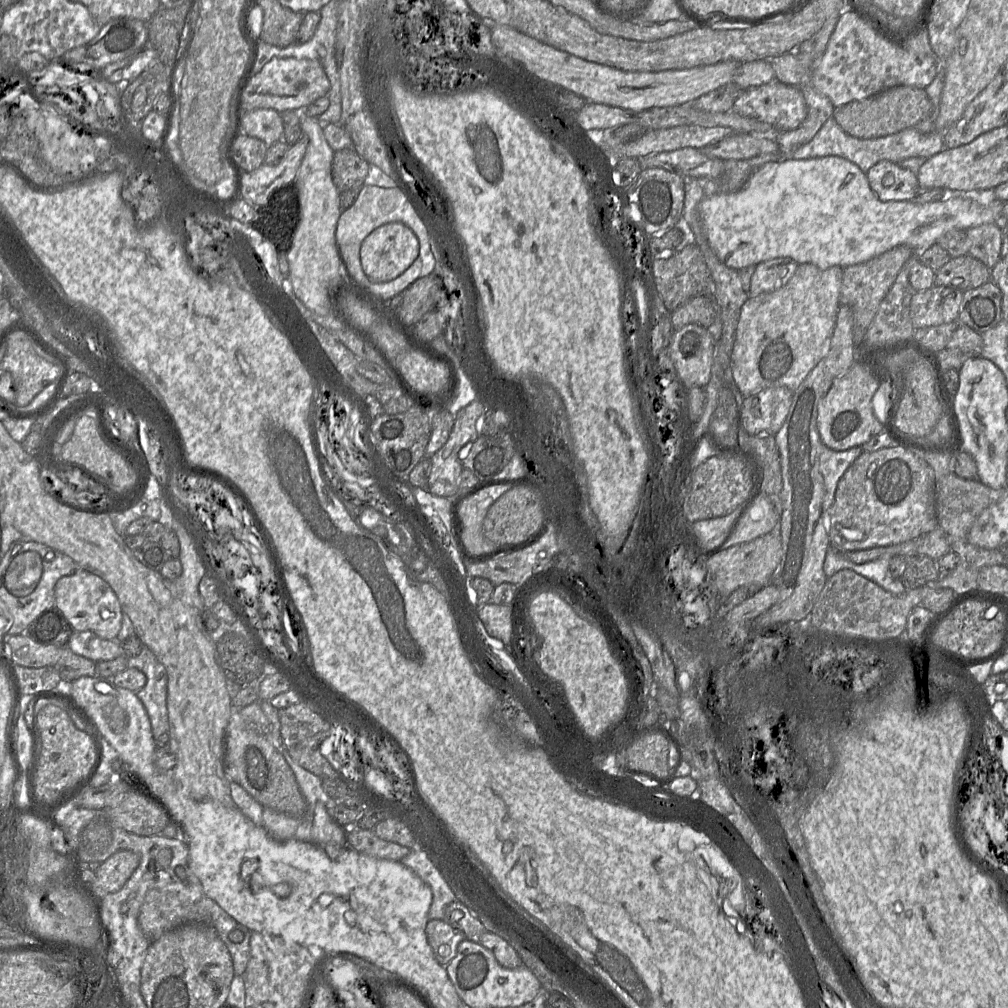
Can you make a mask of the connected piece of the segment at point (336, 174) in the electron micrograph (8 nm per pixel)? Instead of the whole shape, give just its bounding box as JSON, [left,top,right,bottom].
[332,148,369,191]

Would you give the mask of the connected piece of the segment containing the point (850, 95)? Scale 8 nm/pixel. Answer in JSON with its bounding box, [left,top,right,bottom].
[812,8,942,107]

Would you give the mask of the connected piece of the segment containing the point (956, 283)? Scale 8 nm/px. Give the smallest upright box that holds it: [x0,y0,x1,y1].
[934,254,991,291]

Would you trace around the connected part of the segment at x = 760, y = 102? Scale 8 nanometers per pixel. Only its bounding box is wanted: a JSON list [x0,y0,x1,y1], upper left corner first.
[731,80,807,132]

